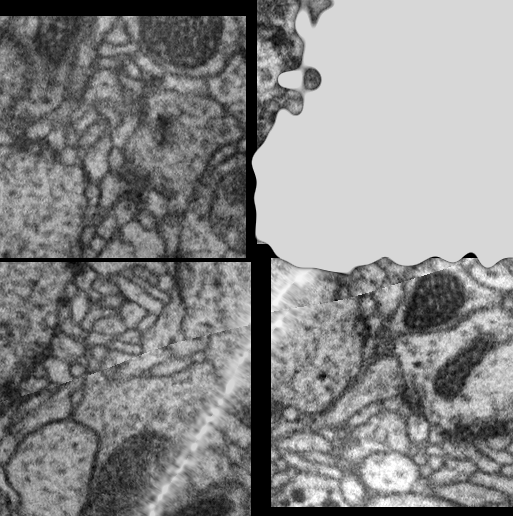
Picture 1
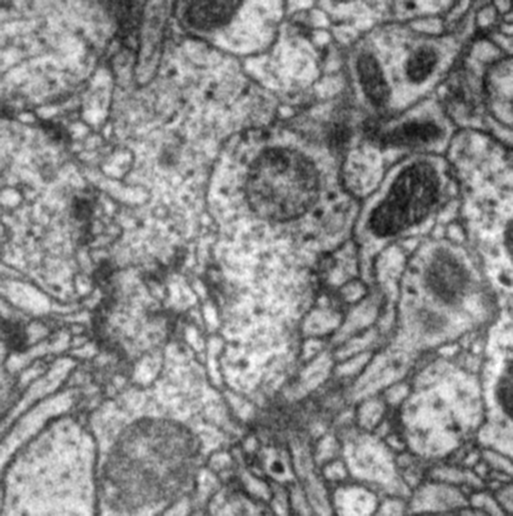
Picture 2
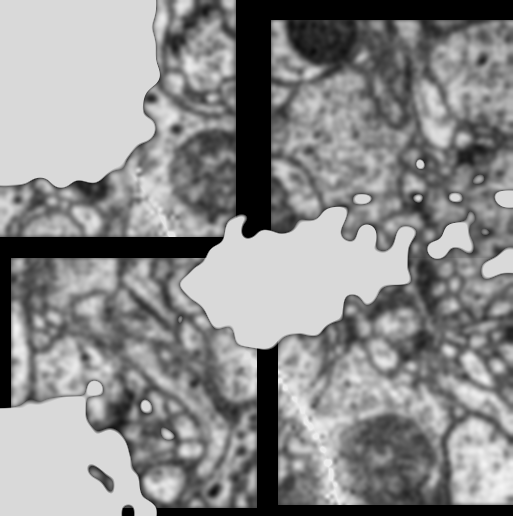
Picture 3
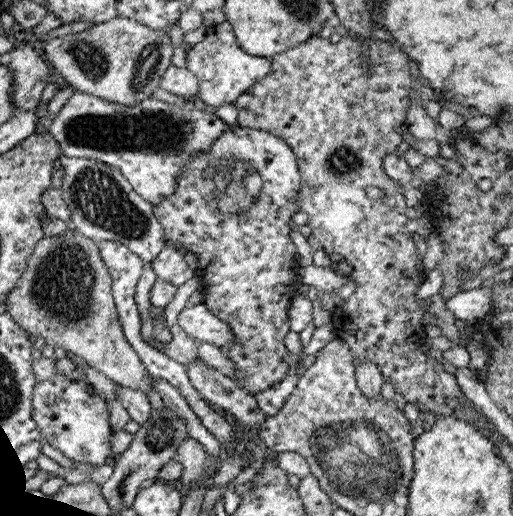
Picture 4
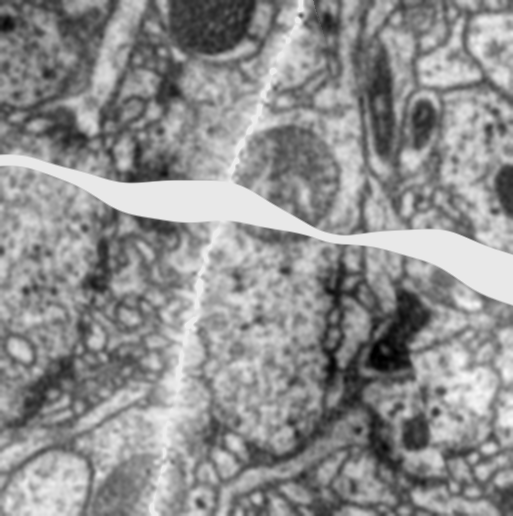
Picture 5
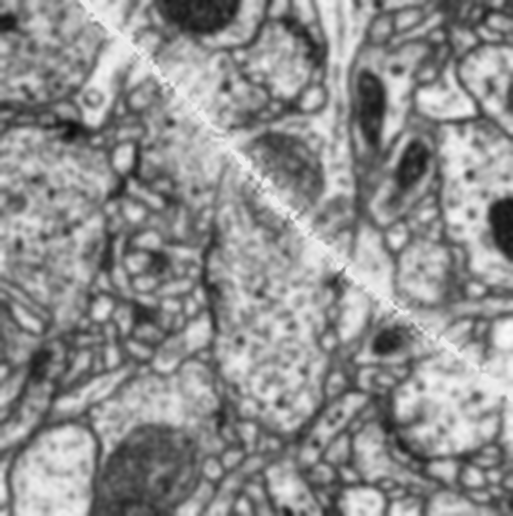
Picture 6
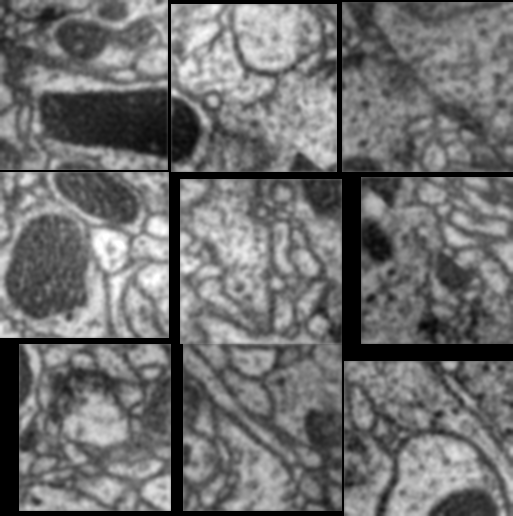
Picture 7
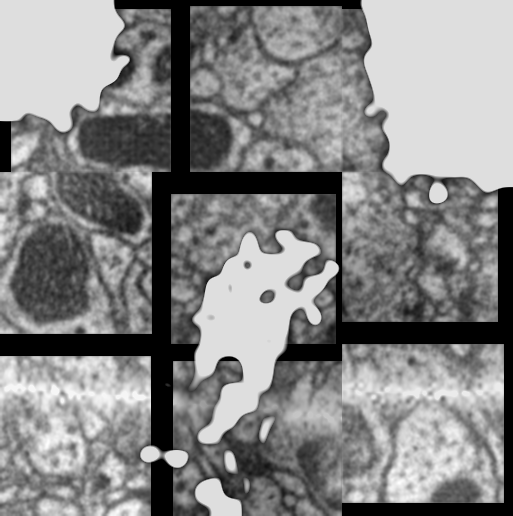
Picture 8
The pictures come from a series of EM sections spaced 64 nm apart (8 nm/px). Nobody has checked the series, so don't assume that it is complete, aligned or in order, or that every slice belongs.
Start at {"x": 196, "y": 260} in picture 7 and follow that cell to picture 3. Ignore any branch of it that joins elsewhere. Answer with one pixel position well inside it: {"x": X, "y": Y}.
{"x": 140, "y": 225}

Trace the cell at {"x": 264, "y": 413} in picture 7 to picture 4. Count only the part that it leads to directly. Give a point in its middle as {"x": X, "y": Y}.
{"x": 215, "y": 387}

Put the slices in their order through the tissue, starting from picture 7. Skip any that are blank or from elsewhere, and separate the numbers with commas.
7, 8, 4, 2, 3, 6, 5, 1

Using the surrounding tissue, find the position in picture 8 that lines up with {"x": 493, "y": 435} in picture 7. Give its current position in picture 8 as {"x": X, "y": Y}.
{"x": 486, "y": 413}

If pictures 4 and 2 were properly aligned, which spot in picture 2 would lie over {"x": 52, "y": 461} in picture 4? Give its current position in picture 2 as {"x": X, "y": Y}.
{"x": 460, "y": 461}

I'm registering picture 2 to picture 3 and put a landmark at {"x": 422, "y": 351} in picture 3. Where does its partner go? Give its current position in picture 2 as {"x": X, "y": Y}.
{"x": 116, "y": 353}

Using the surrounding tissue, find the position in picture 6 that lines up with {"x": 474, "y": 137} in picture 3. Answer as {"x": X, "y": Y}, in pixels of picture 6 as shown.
{"x": 63, "y": 114}

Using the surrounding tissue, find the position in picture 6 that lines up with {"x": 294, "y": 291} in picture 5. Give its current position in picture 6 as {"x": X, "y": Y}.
{"x": 296, "y": 288}

